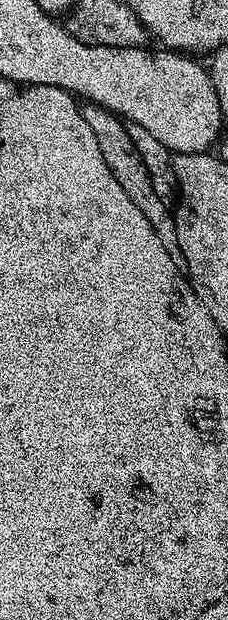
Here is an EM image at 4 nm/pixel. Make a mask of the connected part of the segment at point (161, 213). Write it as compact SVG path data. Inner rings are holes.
M87 104L82 107L85 116L85 124L89 124L97 144L101 148L101 156L105 156L105 164L109 164L109 172L113 172L116 186L120 186L125 196L141 212L145 212L147 224L157 232L157 236L167 247L175 246L175 220L173 217L172 207L163 203L161 195L155 191L155 186L151 183L151 178L147 175L147 166L143 163L143 158L139 155L139 150L135 147L135 142L131 139L132 131L128 123L120 118L118 114L112 114L103 106ZM128 130L128 131L127 131Z

